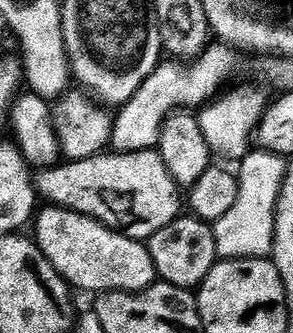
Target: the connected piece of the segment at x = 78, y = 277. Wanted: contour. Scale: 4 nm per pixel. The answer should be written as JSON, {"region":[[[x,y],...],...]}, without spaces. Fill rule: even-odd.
{"region":[[[45,206],[36,213],[36,224],[35,242],[65,283],[74,289],[82,288],[92,294],[136,293],[153,287],[158,279],[149,249],[142,241],[127,238],[122,232],[115,232],[90,216],[66,208]]]}

